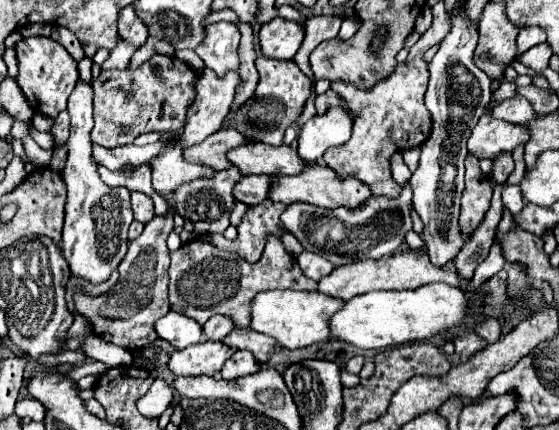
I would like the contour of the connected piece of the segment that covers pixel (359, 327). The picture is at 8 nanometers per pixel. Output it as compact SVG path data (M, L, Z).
M432 282L416 290L394 292L366 292L348 300L328 322L332 340L352 344L360 350L378 350L396 344L420 342L434 334L444 334L448 328L456 328L462 316L470 316L466 310L466 294L444 282Z

